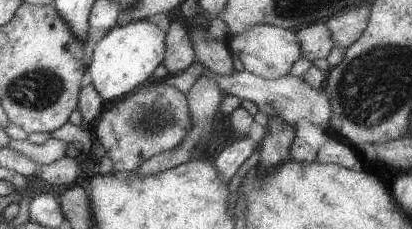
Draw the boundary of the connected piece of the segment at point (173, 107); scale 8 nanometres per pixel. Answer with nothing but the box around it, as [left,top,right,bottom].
[95,82,191,172]

